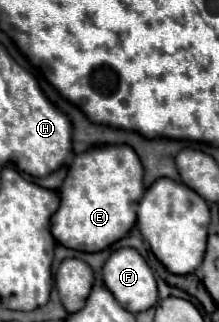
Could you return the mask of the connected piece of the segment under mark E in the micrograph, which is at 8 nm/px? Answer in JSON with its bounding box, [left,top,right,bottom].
[50,145,144,251]

